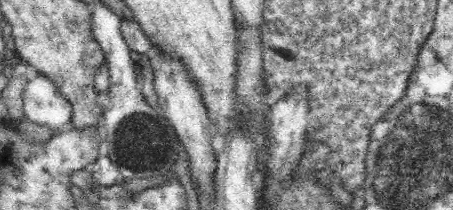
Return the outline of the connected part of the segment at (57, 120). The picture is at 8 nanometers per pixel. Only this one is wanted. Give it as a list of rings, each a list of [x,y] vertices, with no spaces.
[[[39,73],[34,79],[31,79],[25,85],[23,90],[23,113],[22,119],[46,125],[52,132],[58,133],[70,128],[72,105],[59,91],[59,88],[47,76]]]

